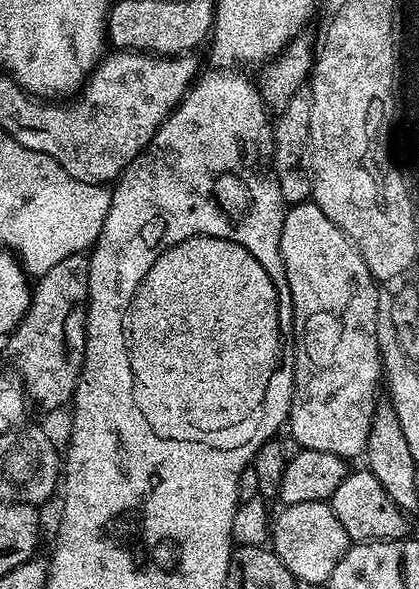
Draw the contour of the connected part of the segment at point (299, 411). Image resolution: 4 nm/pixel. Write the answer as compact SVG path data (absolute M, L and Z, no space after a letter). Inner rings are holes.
M312 202L292 205L286 211L281 231L283 266L291 286L293 336L297 339L297 357L291 360L295 374L295 394L287 432L302 448L327 454L360 457L371 434L371 422L379 403L377 383L383 380L381 351L377 345L377 307L383 303L377 297L378 281L369 272L367 262L359 254L343 229L335 226L323 210Z

